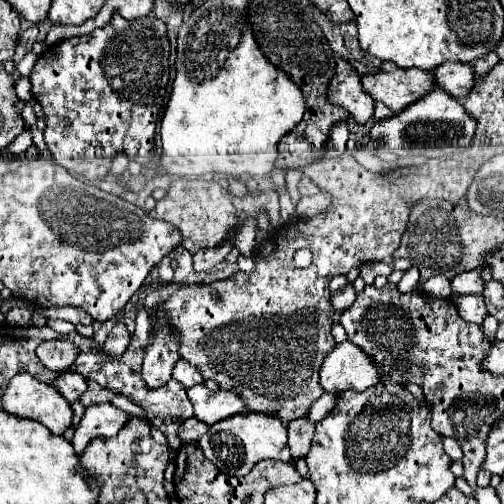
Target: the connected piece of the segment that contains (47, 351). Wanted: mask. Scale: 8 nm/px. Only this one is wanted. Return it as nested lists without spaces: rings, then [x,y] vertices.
[[[51,339],[43,341],[37,347],[37,357],[41,363],[53,371],[65,371],[73,365],[80,349],[67,339]]]

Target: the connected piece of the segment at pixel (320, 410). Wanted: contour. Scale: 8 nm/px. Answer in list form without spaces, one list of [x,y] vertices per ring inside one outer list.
[[[323,393],[323,395],[311,405],[307,417],[313,419],[313,423],[317,423],[317,421],[321,421],[333,407],[335,407],[335,395],[327,395],[327,393]]]

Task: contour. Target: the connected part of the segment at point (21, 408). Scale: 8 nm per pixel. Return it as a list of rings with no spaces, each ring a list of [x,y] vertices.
[[[19,373],[11,379],[11,383],[5,389],[3,395],[3,409],[15,417],[23,417],[23,419],[33,419],[43,423],[53,435],[63,435],[69,427],[71,427],[71,419],[73,419],[73,407],[67,399],[63,399],[63,395],[59,395],[59,391],[53,385],[41,383],[39,379],[27,375],[27,373]]]

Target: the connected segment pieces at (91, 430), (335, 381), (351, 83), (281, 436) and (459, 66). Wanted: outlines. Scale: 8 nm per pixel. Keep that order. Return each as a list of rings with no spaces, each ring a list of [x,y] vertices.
[[[97,403],[97,405],[87,407],[87,411],[85,411],[85,415],[83,415],[81,423],[77,425],[75,435],[71,439],[75,453],[81,455],[93,437],[117,435],[127,419],[129,419],[129,415],[119,411],[111,403]]]
[[[343,341],[341,345],[335,345],[333,351],[327,353],[327,357],[325,357],[323,365],[321,365],[321,373],[319,375],[321,375],[319,383],[321,383],[321,387],[327,393],[343,393],[347,389],[351,389],[351,391],[365,391],[367,387],[373,387],[373,385],[379,383],[377,367],[351,341]]]
[[[339,59],[335,75],[327,89],[329,103],[343,107],[355,123],[367,123],[373,117],[373,99],[363,91],[359,73],[345,61]]]
[[[239,413],[231,415],[219,423],[213,423],[209,431],[199,439],[199,445],[205,457],[219,467],[219,471],[235,477],[247,475],[255,463],[263,459],[277,459],[277,461],[291,461],[291,453],[287,447],[287,427],[275,415],[263,413]]]
[[[443,63],[433,69],[433,79],[439,89],[443,89],[455,99],[465,97],[477,81],[471,65],[465,63]]]

